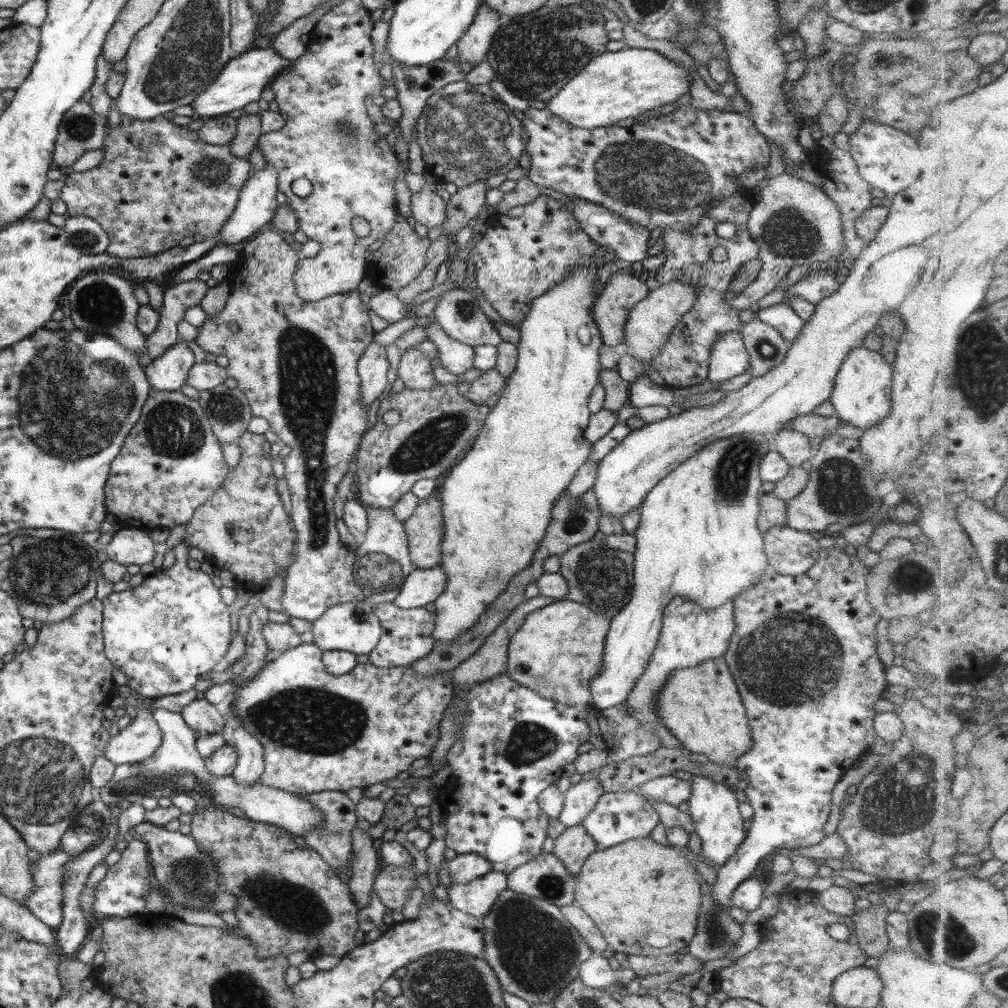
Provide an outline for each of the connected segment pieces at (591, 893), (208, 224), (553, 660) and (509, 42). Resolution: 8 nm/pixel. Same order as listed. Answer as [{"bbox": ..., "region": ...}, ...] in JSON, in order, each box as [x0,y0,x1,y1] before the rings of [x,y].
[{"bbox":[575,837,701,957],"region":[[[650,837],[634,838],[588,856],[578,875],[575,900],[594,920],[610,950],[642,957],[660,957],[679,953],[694,938],[701,905],[700,881],[700,874],[680,848],[660,845]]]},{"bbox":[58,115,254,258],"region":[[[121,115],[121,123],[117,129],[109,130],[105,136],[103,147],[104,156],[101,162],[94,168],[84,172],[70,172],[63,176],[65,185],[58,196],[68,208],[70,217],[82,216],[94,220],[108,234],[109,240],[113,245],[109,246],[105,251],[109,256],[115,258],[142,258],[150,257],[161,252],[178,247],[182,239],[186,237],[194,237],[195,234],[200,234],[204,239],[208,237],[216,237],[226,225],[229,217],[232,216],[233,210],[238,205],[240,191],[244,188],[246,181],[251,177],[254,171],[252,164],[248,158],[241,159],[232,151],[230,145],[214,146],[200,140],[197,131],[187,129],[187,127],[176,125],[172,119],[166,119],[163,115],[156,116],[155,119],[138,120],[134,117],[130,118],[126,115]]]},{"bbox":[507,599,611,707],"region":[[[566,599],[551,600],[525,620],[510,639],[507,676],[544,699],[572,707],[588,705],[591,701],[590,681],[603,670],[606,635],[611,621],[599,612],[584,608],[583,604]]]},{"bbox":[485,5,610,102],"region":[[[544,5],[530,14],[514,18],[502,16],[485,59],[493,68],[495,78],[500,79],[510,92],[528,102],[548,101],[589,61],[606,51],[610,39],[605,22],[600,13],[587,11],[582,5]]]}]

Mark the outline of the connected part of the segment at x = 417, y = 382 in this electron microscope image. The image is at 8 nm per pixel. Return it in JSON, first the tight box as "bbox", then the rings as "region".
{"bbox":[396,347,439,390],"region":[[[415,347],[405,350],[396,367],[398,378],[402,378],[406,388],[412,390],[431,390],[439,384],[434,377],[431,359],[422,355]]]}

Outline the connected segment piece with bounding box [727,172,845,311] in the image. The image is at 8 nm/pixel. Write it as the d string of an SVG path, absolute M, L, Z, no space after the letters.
M786 172L763 184L760 196L760 202L755 203L749 216L748 229L758 244L758 259L763 266L754 283L734 300L727 300L739 311L770 294L794 266L829 266L833 260L840 259L845 249L840 212L818 187Z

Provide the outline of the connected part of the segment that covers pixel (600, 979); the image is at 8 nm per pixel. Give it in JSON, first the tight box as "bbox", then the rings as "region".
{"bbox":[579,953,633,988],"region":[[[600,953],[592,954],[592,957],[580,965],[579,979],[590,988],[608,988],[615,982],[627,983],[633,978],[633,972],[622,968],[614,970],[608,959]]]}

